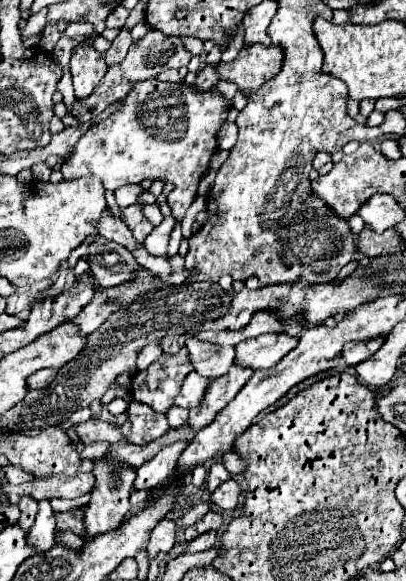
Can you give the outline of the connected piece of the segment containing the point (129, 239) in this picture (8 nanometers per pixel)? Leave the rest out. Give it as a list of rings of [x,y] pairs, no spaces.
[[[104,210],[102,218],[98,222],[98,228],[100,228],[100,236],[106,238],[108,242],[116,242],[116,244],[128,248],[132,254],[146,254],[148,256],[148,252],[144,252],[142,246],[136,244],[134,236],[132,236],[130,228],[124,224],[124,220],[114,218],[110,210]]]

